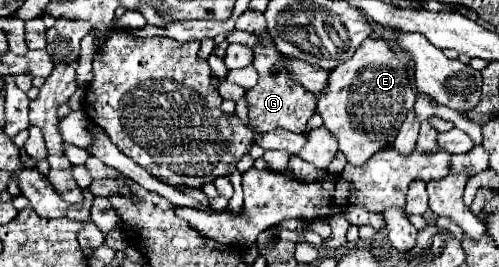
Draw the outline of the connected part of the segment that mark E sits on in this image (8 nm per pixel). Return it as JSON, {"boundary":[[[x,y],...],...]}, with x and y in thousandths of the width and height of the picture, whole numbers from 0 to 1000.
{"boundary":[[[737,142],[697,232],[661,270],[657,337],[633,360],[633,412],[649,442],[649,472],[677,517],[693,599],[721,622],[762,569],[778,524],[790,524],[798,464],[830,382],[834,337],[826,337],[818,247],[770,142]]]}

